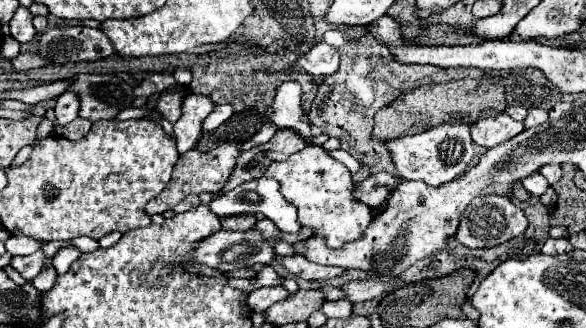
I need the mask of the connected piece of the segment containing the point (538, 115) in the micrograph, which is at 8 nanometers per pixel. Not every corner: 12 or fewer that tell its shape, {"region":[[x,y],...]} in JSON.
{"region":[[531,108],[523,120],[525,128],[547,120],[547,110]]}

